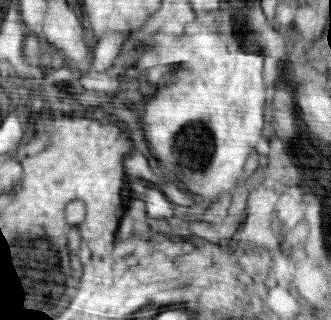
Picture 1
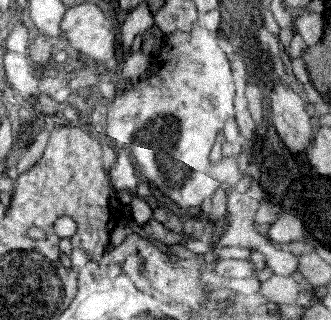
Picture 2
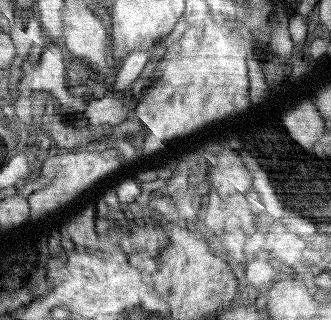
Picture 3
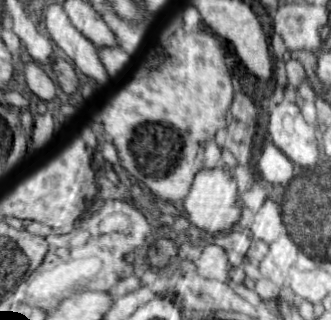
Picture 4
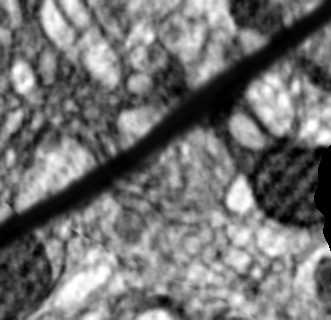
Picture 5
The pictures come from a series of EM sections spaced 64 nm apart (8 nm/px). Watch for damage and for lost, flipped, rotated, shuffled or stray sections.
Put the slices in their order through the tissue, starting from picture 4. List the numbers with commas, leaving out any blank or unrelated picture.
4, 5, 2, 1, 3

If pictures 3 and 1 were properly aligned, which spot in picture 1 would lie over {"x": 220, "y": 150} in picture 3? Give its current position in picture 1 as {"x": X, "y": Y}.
{"x": 281, "y": 187}

